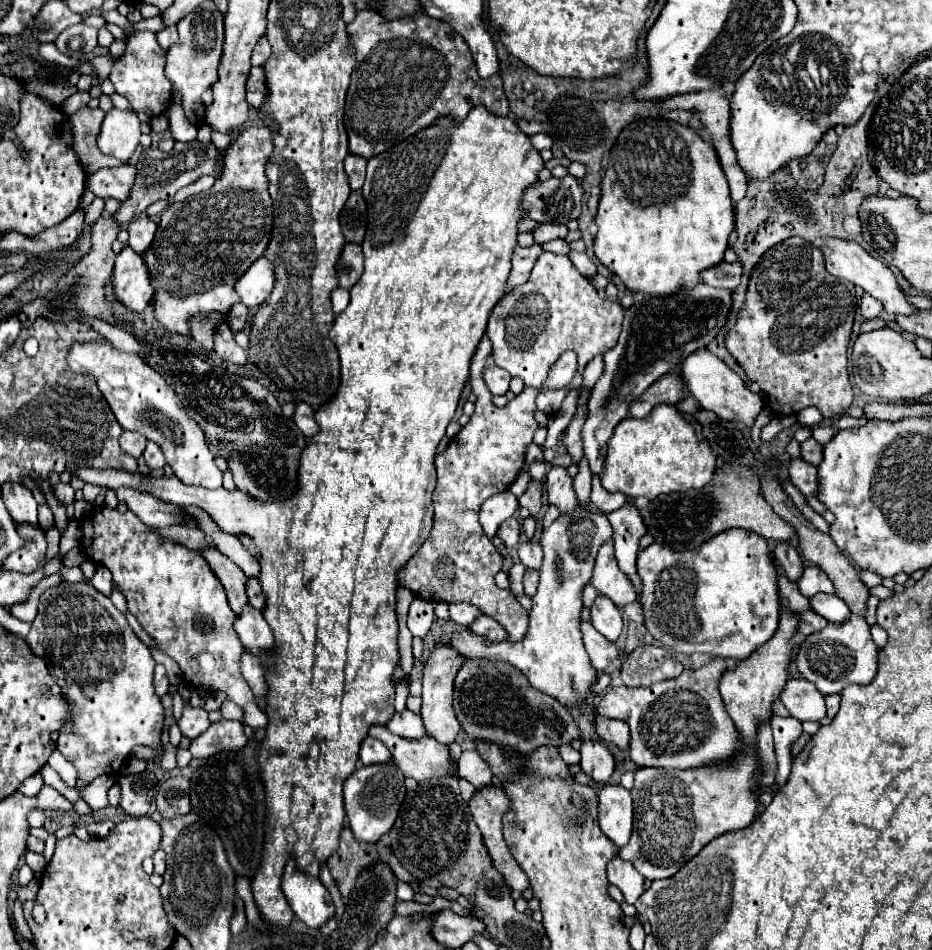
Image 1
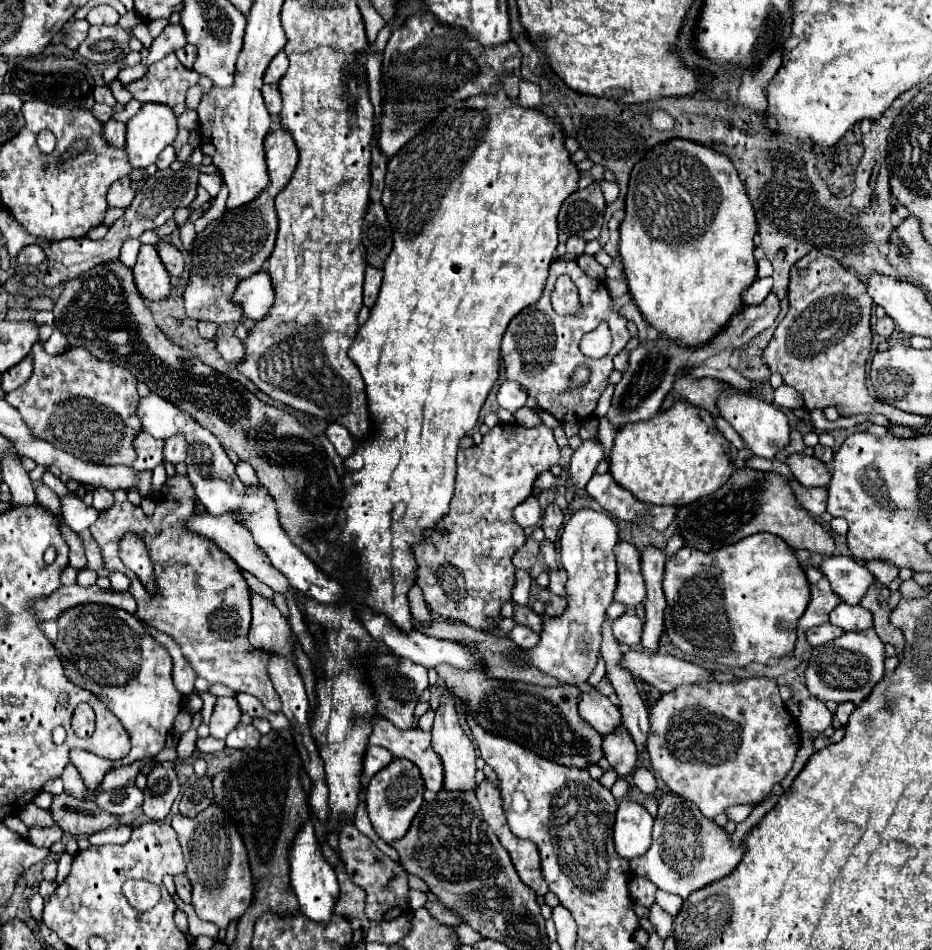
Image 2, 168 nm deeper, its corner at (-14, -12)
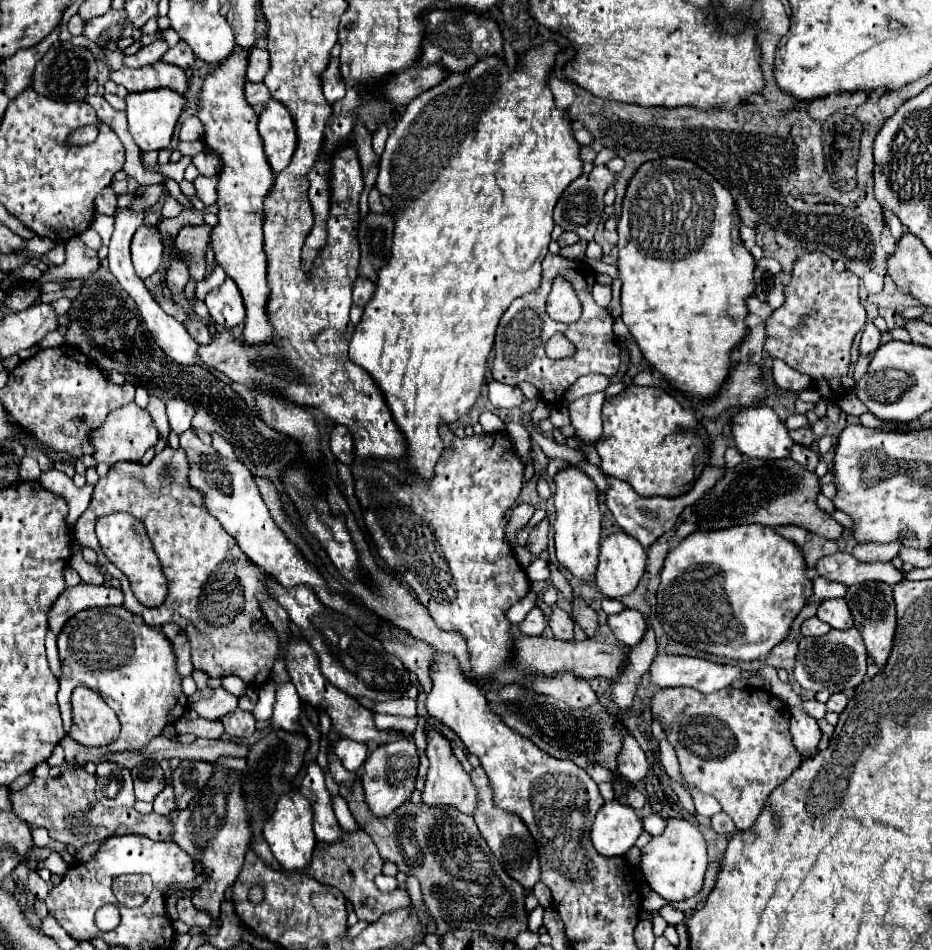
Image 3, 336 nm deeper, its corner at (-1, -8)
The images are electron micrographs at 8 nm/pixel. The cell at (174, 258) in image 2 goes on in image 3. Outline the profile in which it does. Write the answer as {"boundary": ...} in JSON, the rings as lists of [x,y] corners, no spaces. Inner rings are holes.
{"boundary":[[[175,259],[175,261],[171,263],[171,267],[167,269],[167,277],[165,277],[169,291],[171,291],[171,293],[181,293],[183,287],[185,287],[185,283],[187,283],[187,279],[189,279],[187,265],[185,265],[181,259]]]}

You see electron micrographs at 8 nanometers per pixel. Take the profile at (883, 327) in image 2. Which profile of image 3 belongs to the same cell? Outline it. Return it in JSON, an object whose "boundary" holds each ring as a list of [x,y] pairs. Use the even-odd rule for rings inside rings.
{"boundary":[[[867,323],[865,325],[865,331],[861,335],[859,351],[861,353],[873,353],[879,347],[879,339],[881,339],[881,331],[873,323]]]}

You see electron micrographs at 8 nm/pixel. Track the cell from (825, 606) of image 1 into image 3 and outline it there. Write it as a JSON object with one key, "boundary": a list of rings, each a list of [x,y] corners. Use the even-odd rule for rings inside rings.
{"boundary":[[[827,599],[819,605],[817,617],[829,623],[833,629],[849,629],[853,627],[853,617],[849,613],[845,599]]]}

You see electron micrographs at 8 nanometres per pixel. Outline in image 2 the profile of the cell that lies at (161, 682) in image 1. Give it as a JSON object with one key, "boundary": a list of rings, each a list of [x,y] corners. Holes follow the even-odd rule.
{"boundary":[[[146,625],[146,629],[148,629],[148,633],[150,633],[160,645],[164,645],[164,647],[170,651],[170,655],[172,655],[172,659],[174,659],[172,677],[174,677],[176,689],[178,689],[182,695],[190,695],[190,693],[194,691],[196,673],[194,673],[194,669],[188,665],[186,657],[180,653],[180,647],[176,645],[176,641],[172,641],[172,637],[168,637],[166,633],[160,633],[160,631],[156,631],[156,629],[152,629],[152,627],[148,627],[148,625]]]}

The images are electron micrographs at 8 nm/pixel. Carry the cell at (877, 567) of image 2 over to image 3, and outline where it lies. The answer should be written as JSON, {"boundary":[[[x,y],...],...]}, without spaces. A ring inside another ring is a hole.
{"boundary":[[[899,541],[891,543],[891,545],[875,545],[875,543],[863,543],[863,545],[855,545],[853,549],[853,557],[857,561],[863,563],[889,563],[897,557],[901,545]]]}

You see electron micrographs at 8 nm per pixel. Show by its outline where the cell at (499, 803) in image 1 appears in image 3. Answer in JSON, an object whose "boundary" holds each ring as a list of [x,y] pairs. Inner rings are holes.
{"boundary":[[[475,767],[471,771],[471,781],[477,789],[477,807],[475,807],[473,817],[475,817],[475,823],[481,831],[481,835],[487,839],[493,855],[503,865],[507,875],[513,877],[515,881],[519,881],[525,889],[533,889],[533,885],[539,881],[539,859],[537,859],[537,845],[535,845],[533,837],[527,833],[527,827],[523,825],[523,821],[519,821],[519,817],[503,813],[503,809],[493,805],[491,785],[489,785],[489,779],[487,779],[483,767]]]}

